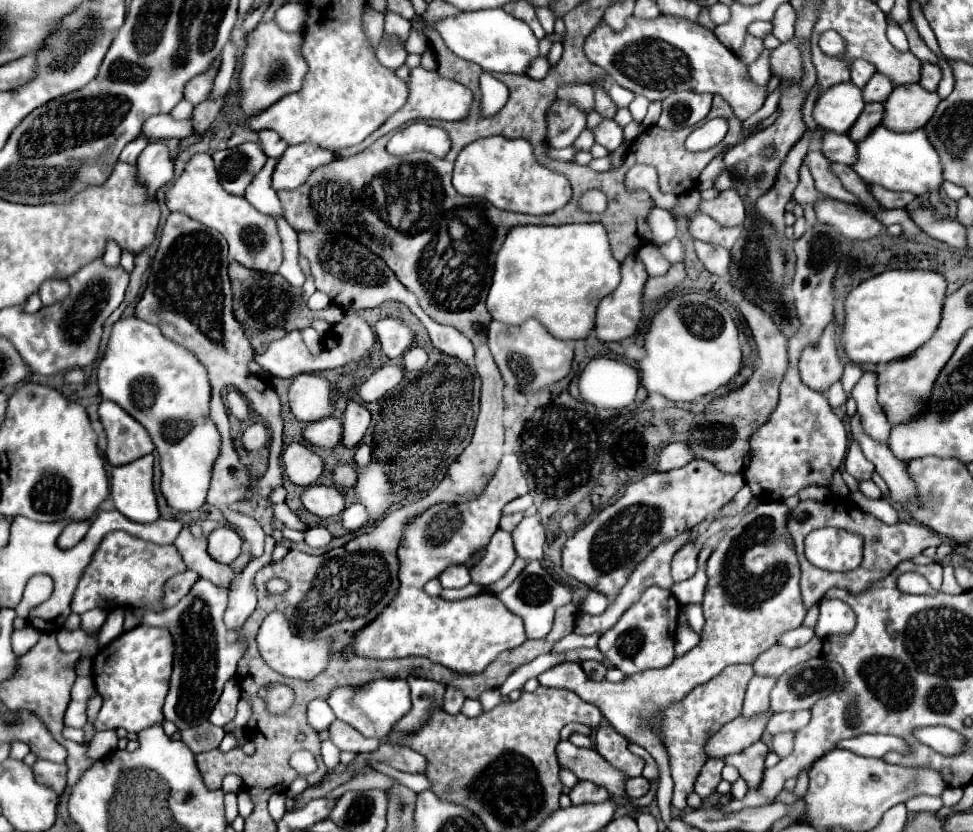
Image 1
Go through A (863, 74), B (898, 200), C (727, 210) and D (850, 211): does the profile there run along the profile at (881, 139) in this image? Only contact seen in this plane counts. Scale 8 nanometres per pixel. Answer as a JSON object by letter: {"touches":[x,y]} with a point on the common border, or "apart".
{"A":"apart","B":{"touches":[891,190]},"C":"apart","D":"apart"}

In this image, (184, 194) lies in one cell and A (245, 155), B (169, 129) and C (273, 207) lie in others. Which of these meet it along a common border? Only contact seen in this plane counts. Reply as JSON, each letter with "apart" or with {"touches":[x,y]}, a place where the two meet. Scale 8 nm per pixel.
{"A":{"touches":[219,181]},"B":"apart","C":{"touches":[257,209]}}

